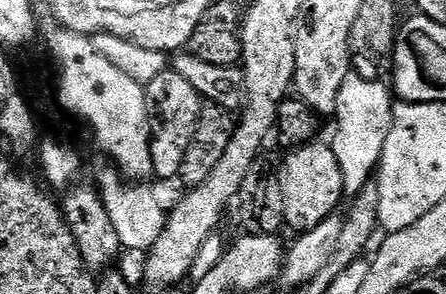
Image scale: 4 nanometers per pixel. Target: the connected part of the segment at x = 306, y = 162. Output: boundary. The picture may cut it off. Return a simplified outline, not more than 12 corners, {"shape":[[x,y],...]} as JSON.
{"shape":[[328,141],[296,147],[279,175],[285,226],[315,228],[346,197]]}

